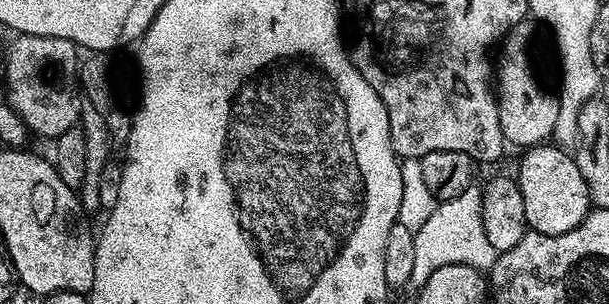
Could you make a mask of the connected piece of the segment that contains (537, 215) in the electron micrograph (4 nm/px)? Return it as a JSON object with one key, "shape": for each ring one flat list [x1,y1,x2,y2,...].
{"shape":[[553,143,534,145,522,153,525,154,515,172,515,180,519,191,523,191,523,208,527,211,529,229,543,235,563,235,563,231,579,227,589,213,591,202,574,154]]}

